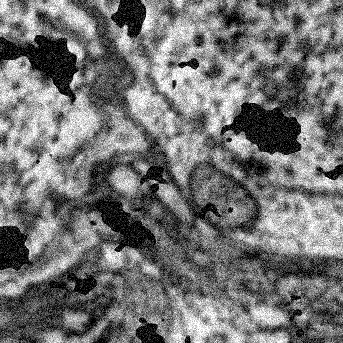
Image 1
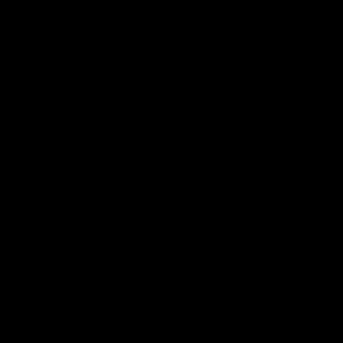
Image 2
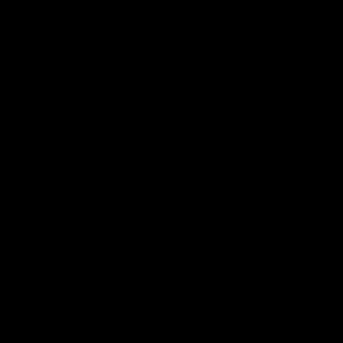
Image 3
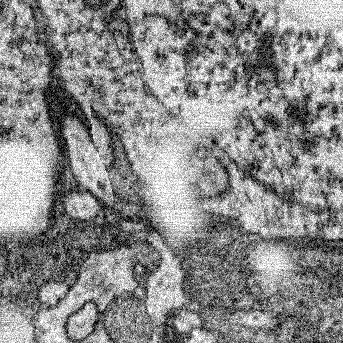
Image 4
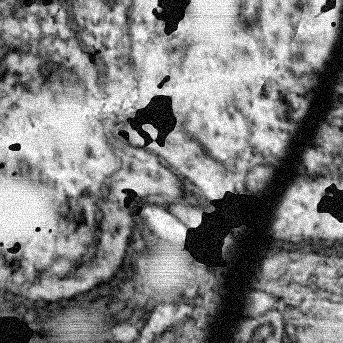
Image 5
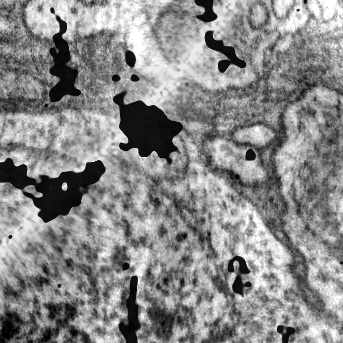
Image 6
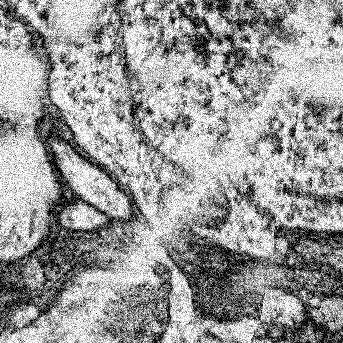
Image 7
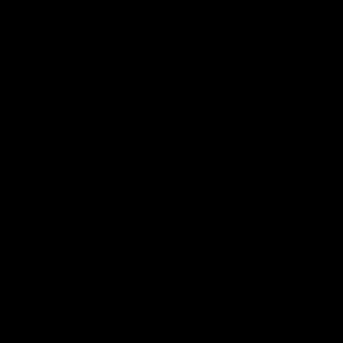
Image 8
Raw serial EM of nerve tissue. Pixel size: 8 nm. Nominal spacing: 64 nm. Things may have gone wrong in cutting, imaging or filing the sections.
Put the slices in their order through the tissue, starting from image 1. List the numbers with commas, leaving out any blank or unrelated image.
1, 5, 6, 7, 4

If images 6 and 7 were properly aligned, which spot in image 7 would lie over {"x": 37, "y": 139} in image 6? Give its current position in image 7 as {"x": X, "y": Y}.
{"x": 300, "y": 204}

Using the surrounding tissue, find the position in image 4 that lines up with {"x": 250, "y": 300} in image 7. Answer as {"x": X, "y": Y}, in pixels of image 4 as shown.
{"x": 246, "y": 288}

